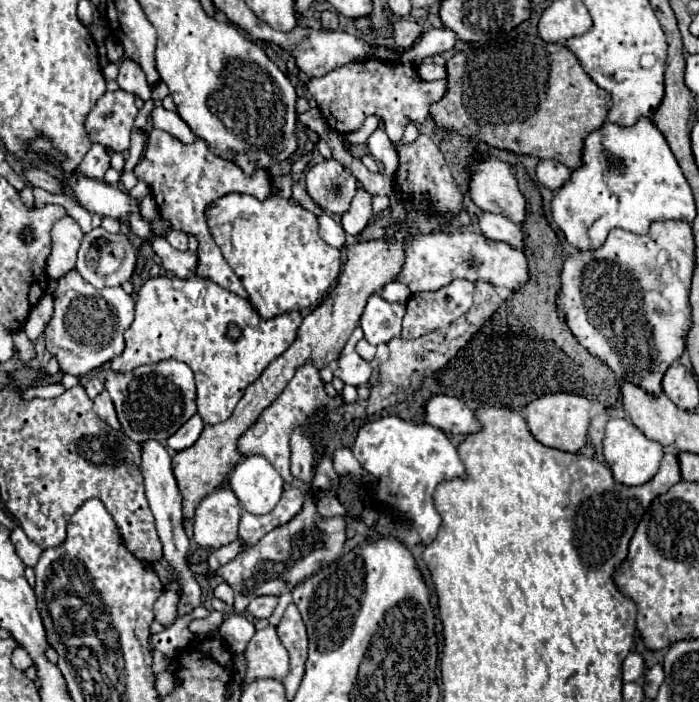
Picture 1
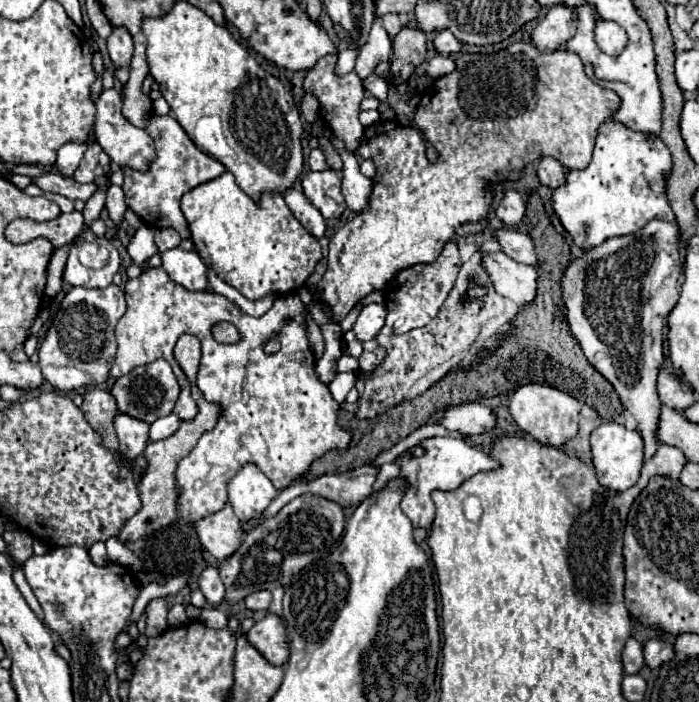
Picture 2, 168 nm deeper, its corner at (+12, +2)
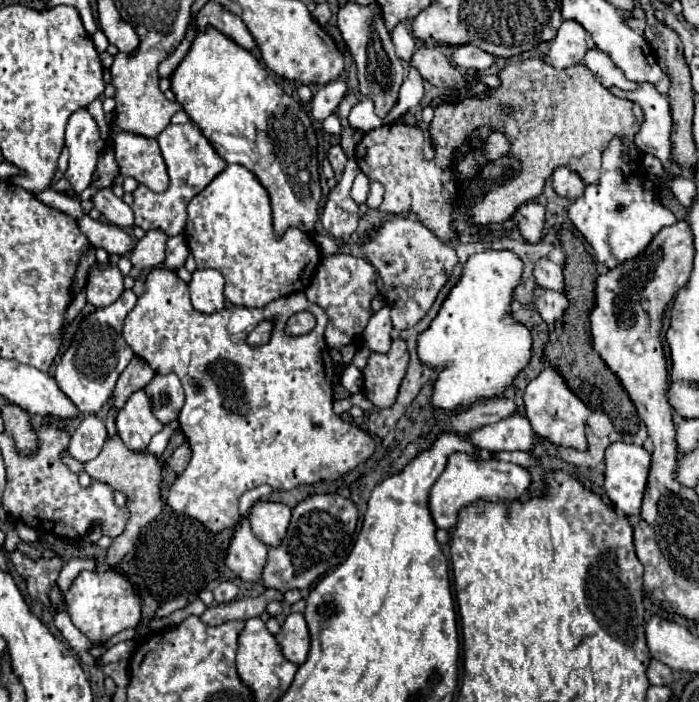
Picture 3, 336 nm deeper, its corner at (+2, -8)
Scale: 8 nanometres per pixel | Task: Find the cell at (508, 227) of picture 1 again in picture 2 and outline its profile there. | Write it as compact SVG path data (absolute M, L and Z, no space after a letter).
M500 229L500 231L496 231L496 239L498 239L502 251L508 257L512 257L514 261L524 263L524 265L532 265L532 267L538 265L534 243L526 233L518 233L512 229Z

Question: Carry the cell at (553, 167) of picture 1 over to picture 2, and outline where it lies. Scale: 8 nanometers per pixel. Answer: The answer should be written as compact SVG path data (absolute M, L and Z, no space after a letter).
M542 157L538 163L538 179L542 185L556 189L566 181L566 169L554 157Z

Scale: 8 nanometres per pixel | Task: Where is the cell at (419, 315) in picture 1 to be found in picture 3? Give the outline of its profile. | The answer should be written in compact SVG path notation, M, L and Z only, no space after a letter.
M392 217L382 221L380 227L376 227L378 235L366 243L362 243L362 253L366 255L366 259L376 267L378 275L384 281L384 293L386 293L386 305L392 309L392 323L398 331L402 329L410 329L414 327L420 319L426 317L426 313L430 311L430 307L434 305L440 289L448 283L456 263L458 263L458 255L456 251L438 241L422 223L418 223L412 217Z

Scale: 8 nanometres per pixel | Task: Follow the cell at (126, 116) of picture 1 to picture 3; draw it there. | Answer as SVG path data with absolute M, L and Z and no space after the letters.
M116 131L112 141L114 155L124 177L134 177L152 191L164 191L168 187L166 165L156 139L128 131Z

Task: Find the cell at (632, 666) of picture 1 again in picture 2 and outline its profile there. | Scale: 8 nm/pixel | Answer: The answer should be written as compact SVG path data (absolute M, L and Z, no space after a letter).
M630 637L624 653L622 653L622 661L624 661L624 671L626 673L638 673L644 667L644 655L642 655L642 645Z

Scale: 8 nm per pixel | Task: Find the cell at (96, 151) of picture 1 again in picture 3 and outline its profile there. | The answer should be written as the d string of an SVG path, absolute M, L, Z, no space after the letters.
M76 111L70 117L66 127L66 147L70 151L70 159L64 177L72 185L70 191L80 193L90 185L98 153L104 147L104 143L100 141L98 125L88 111Z

